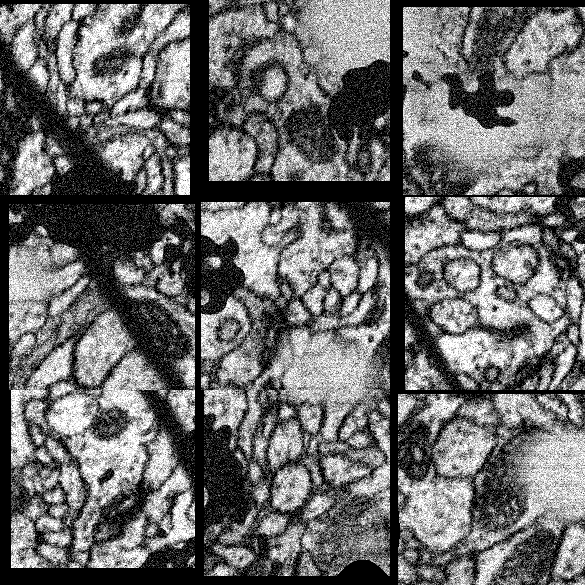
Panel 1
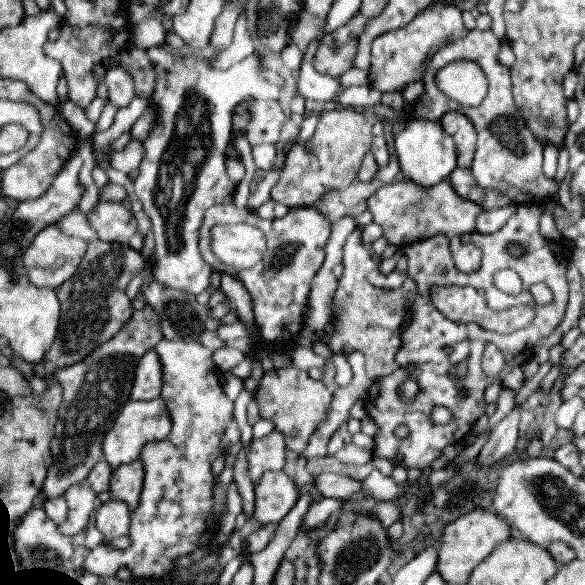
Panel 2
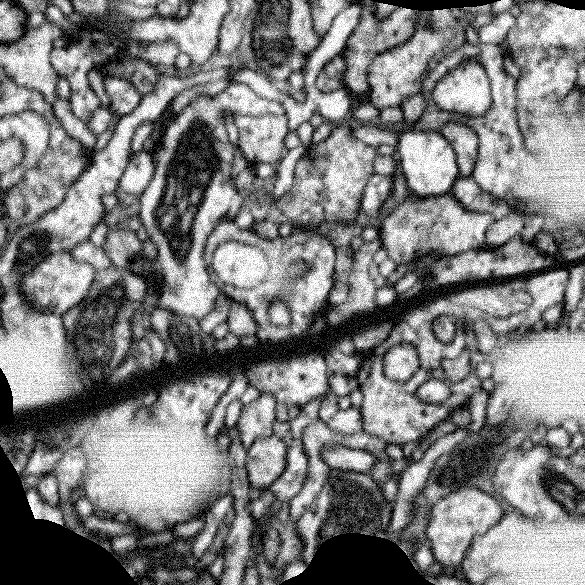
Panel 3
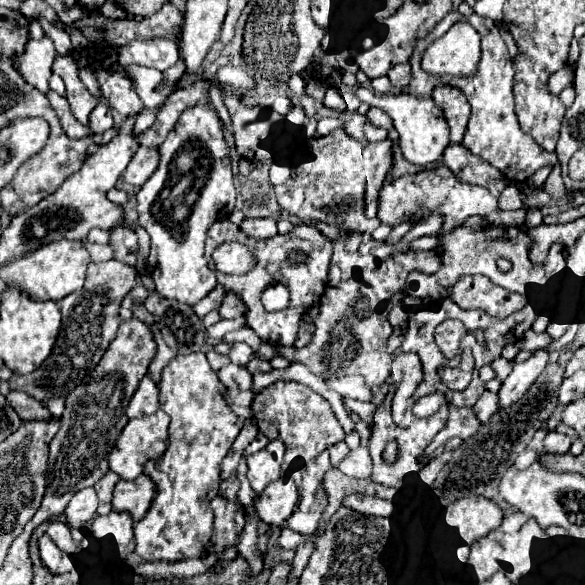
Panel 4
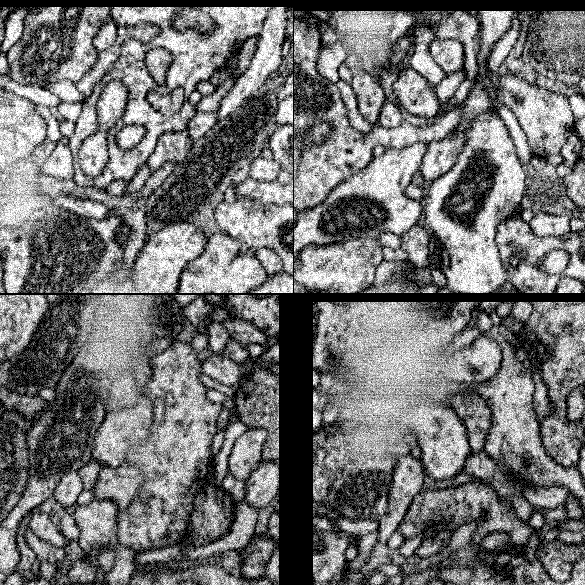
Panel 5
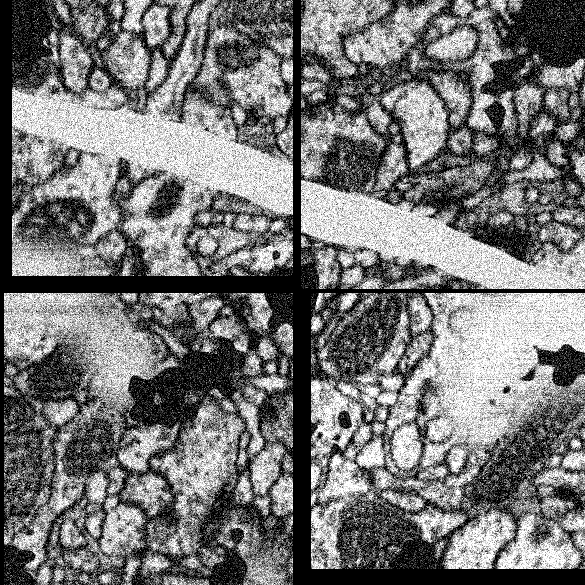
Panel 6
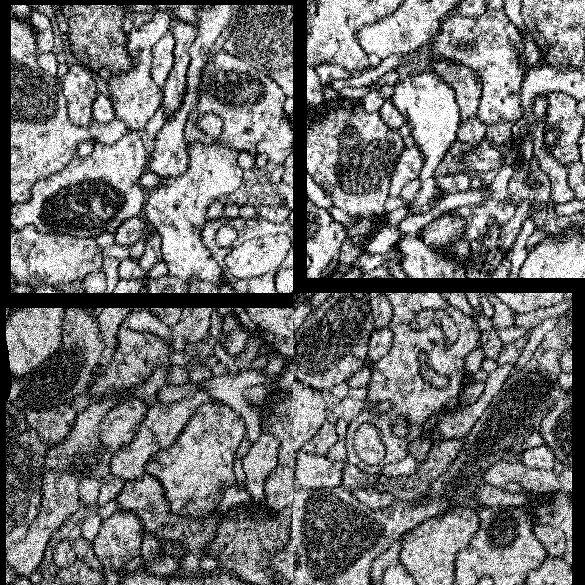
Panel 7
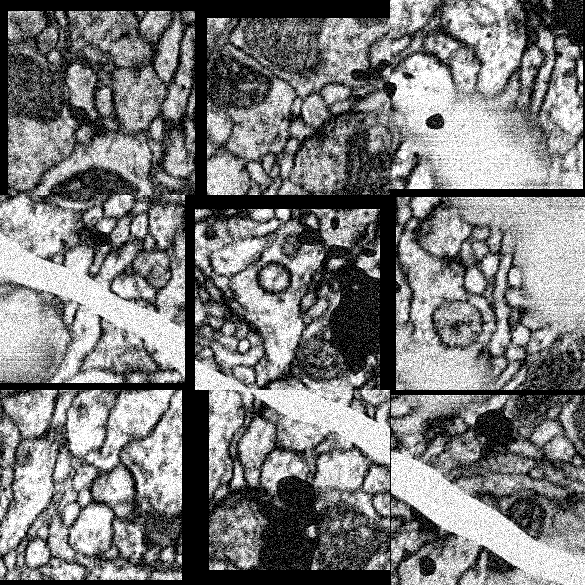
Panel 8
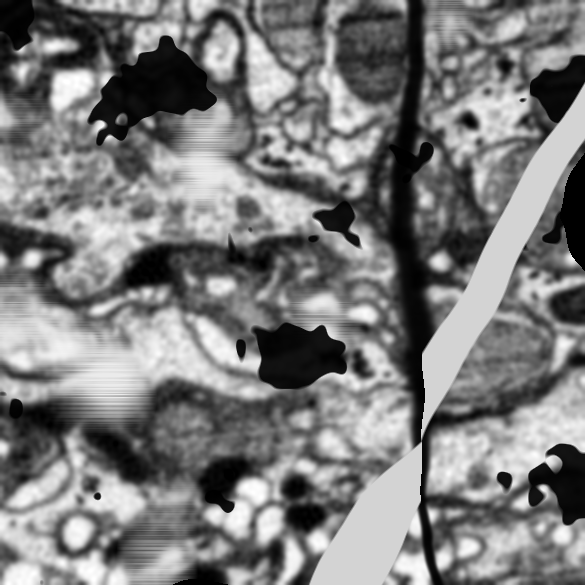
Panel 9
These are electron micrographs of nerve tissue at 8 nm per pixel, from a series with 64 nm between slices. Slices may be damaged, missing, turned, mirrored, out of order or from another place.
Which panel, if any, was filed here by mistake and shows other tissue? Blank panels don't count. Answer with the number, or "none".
9

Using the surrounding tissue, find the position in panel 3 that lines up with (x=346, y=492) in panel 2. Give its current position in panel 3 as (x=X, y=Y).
(x=337, y=460)

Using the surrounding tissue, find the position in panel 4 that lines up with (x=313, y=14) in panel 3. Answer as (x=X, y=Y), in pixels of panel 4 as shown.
(x=312, y=14)

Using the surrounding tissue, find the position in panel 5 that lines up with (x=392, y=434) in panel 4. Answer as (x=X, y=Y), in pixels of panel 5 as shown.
(x=96, y=134)

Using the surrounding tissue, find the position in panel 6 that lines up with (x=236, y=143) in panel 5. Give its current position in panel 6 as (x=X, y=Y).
(x=551, y=433)

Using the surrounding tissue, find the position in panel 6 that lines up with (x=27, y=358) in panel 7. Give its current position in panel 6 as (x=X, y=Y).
(x=32, y=352)

